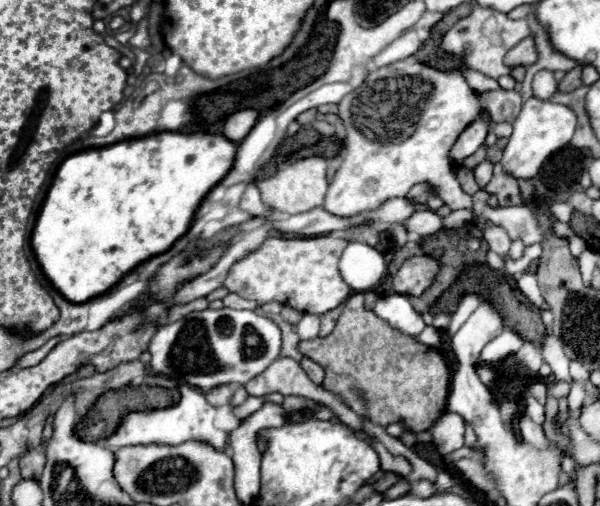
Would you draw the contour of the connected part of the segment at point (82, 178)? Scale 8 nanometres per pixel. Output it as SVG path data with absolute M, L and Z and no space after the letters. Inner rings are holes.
M154 132L68 156L52 182L31 237L52 286L74 304L116 286L140 262L166 252L192 226L204 196L228 174L236 144L210 132Z

